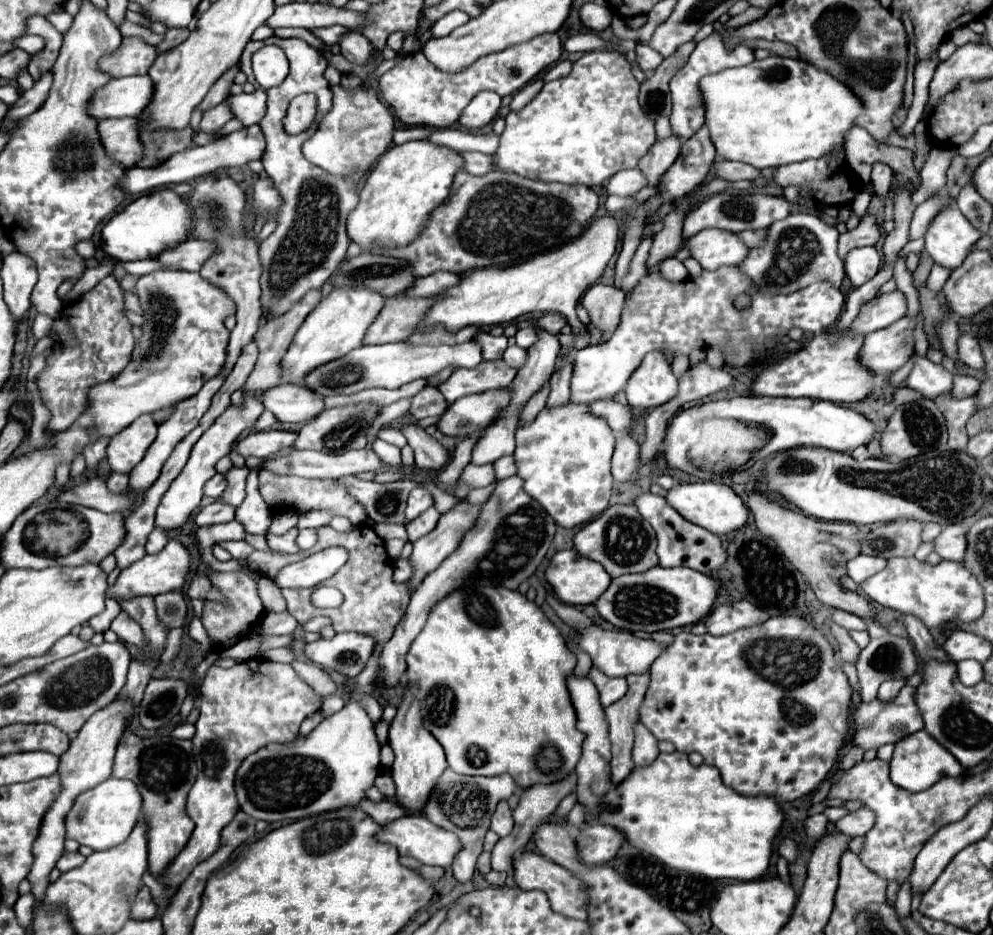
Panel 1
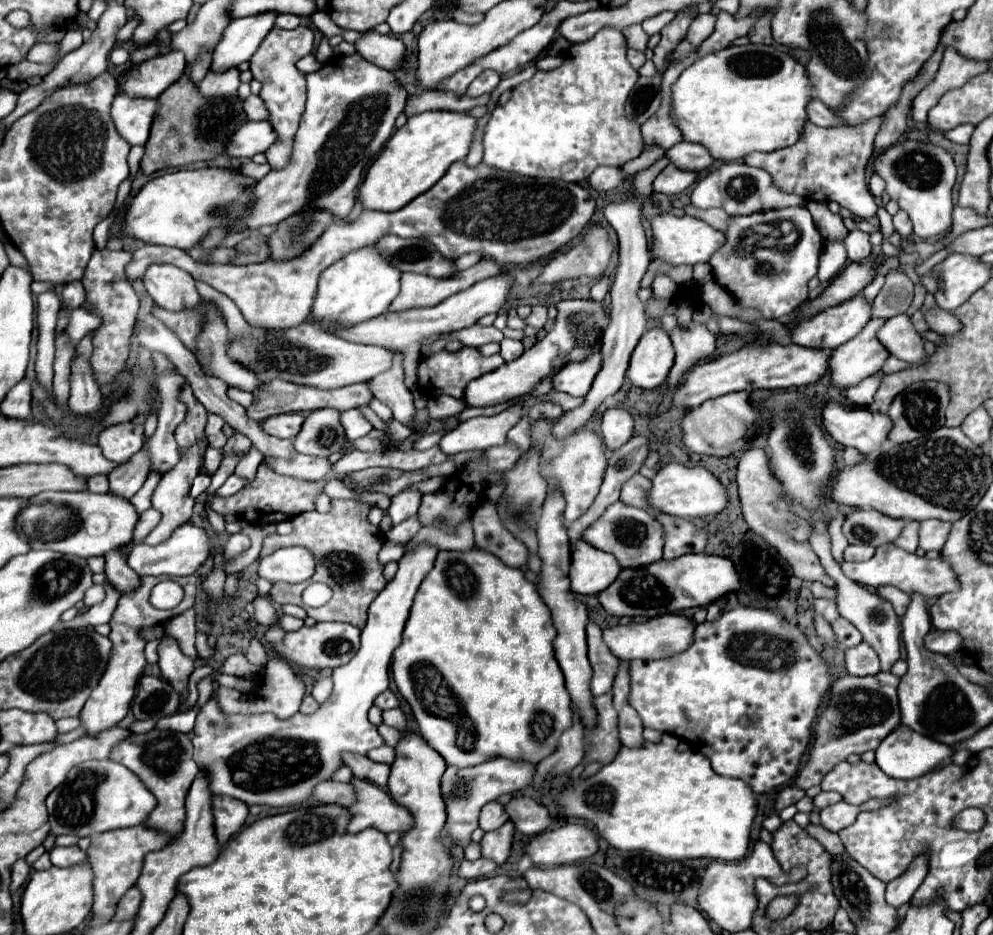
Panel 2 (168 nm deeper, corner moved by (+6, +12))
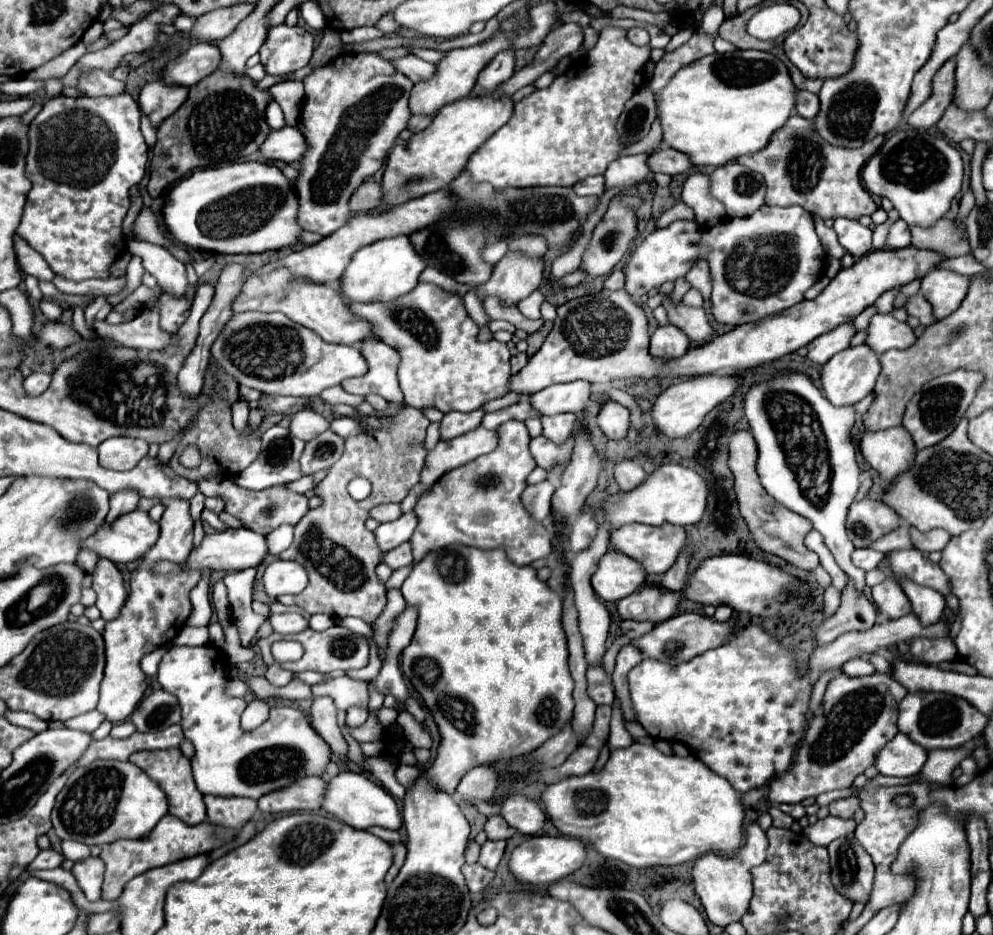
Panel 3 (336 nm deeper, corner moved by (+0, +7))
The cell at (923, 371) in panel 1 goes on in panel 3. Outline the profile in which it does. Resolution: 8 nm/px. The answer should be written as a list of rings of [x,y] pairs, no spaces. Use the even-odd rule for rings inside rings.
[[[890,313],[886,315],[872,315],[870,323],[866,327],[866,345],[874,351],[874,353],[884,353],[888,349],[906,349],[916,341],[912,329],[894,319]]]

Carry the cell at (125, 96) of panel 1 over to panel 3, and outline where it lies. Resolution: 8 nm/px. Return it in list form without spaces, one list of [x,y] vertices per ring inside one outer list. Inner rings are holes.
[[[196,43],[178,59],[170,61],[164,71],[164,79],[168,83],[192,87],[194,83],[202,81],[206,75],[214,73],[220,63],[220,51],[216,45],[210,43]]]

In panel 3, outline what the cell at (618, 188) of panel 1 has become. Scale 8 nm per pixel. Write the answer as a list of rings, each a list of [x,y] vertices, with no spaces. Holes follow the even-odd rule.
[[[594,175],[594,177],[588,177],[584,181],[578,181],[572,185],[574,193],[578,195],[602,195],[604,193],[604,177],[602,175]]]

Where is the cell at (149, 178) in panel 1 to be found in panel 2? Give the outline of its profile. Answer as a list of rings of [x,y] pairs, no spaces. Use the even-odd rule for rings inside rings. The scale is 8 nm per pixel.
[[[266,120],[260,122],[244,122],[236,134],[232,134],[232,142],[224,146],[226,154],[232,158],[250,158],[258,152],[266,152],[276,142],[276,134]]]

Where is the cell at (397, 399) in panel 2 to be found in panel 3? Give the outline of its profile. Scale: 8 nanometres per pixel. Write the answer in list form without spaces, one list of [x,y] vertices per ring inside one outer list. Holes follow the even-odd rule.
[[[376,337],[364,339],[360,343],[360,351],[368,363],[368,373],[358,379],[346,379],[346,383],[342,383],[344,391],[356,395],[376,393],[390,403],[402,403],[404,395],[396,377],[396,369],[400,363],[398,353]]]

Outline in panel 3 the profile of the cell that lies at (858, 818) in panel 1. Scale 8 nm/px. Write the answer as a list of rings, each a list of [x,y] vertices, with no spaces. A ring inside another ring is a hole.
[[[826,817],[826,819],[818,819],[814,825],[808,825],[806,829],[802,829],[802,833],[806,833],[806,839],[810,839],[810,843],[814,843],[816,847],[828,847],[834,839],[844,837],[848,833],[854,833],[856,823],[850,819],[840,819],[840,817]]]

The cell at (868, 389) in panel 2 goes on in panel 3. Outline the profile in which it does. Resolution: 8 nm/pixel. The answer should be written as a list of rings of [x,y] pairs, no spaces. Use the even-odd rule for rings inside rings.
[[[780,371],[748,389],[744,413],[758,447],[756,473],[762,487],[780,505],[812,521],[814,529],[824,535],[836,563],[854,579],[856,589],[864,591],[864,571],[854,567],[850,559],[854,545],[844,527],[848,507],[860,489],[860,465],[852,441],[854,407],[834,407],[806,375]]]

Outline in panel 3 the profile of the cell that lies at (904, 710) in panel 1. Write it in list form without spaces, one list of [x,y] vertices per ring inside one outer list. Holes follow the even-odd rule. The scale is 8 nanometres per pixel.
[[[844,673],[830,679],[822,699],[822,713],[814,717],[796,751],[794,763],[780,779],[768,783],[768,799],[774,805],[800,803],[824,791],[846,789],[852,781],[874,763],[874,755],[898,733],[898,705],[906,697],[906,689],[890,675],[874,673],[868,677],[848,677]]]

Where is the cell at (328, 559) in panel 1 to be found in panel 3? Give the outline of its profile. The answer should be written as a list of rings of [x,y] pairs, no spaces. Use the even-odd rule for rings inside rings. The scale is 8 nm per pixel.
[[[274,561],[266,567],[264,571],[264,591],[270,599],[276,599],[278,595],[296,595],[302,593],[306,583],[308,583],[308,575],[304,571],[304,567],[300,567],[294,561]]]

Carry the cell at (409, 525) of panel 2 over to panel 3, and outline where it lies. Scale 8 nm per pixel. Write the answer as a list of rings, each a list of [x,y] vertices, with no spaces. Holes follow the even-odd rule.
[[[402,543],[400,547],[388,551],[384,557],[382,557],[382,563],[386,563],[390,569],[400,569],[400,567],[406,567],[410,565],[414,559],[412,559],[412,553],[410,553],[410,543]]]

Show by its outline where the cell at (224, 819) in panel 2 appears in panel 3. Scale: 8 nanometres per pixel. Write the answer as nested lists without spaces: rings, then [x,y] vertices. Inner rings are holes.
[[[206,795],[204,803],[210,823],[218,823],[234,829],[242,827],[256,813],[254,799],[222,799],[220,795]]]

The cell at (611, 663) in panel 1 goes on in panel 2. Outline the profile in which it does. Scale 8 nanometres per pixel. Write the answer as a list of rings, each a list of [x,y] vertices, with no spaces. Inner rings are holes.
[[[664,614],[658,618],[652,618],[650,622],[644,624],[628,624],[628,626],[612,626],[612,628],[604,628],[602,630],[602,640],[606,642],[606,646],[612,650],[612,654],[616,654],[618,660],[650,660],[650,658],[666,658],[666,656],[674,656],[682,650],[686,650],[692,644],[692,632],[694,630],[694,622],[676,614]]]

